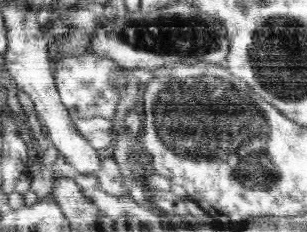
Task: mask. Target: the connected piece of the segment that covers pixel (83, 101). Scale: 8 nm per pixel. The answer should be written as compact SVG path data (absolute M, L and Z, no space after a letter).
M85 51L78 56L66 56L62 61L52 63L56 86L62 104L67 108L72 120L102 117L113 119L119 102L119 92L110 85L110 78L120 65L112 58L98 58Z

